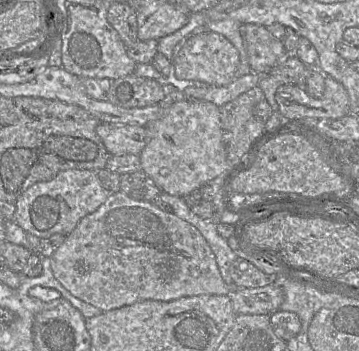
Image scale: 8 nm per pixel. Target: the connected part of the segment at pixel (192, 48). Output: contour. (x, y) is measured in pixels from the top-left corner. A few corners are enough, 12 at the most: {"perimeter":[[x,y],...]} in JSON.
{"perimeter":[[207,28],[190,35],[172,61],[182,86],[225,86],[240,55]]}

